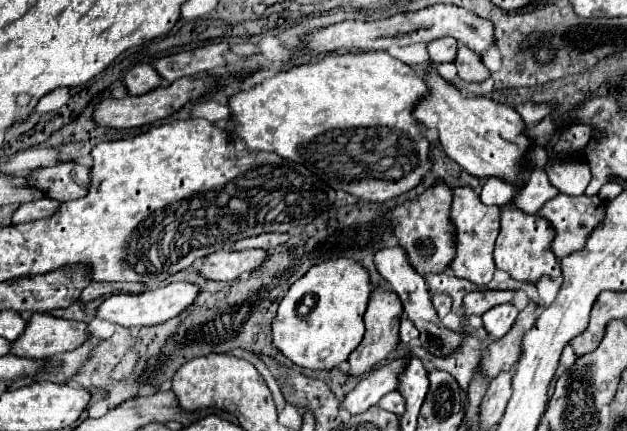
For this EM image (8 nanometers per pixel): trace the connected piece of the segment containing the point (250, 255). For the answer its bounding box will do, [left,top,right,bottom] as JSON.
[199,249,269,281]

